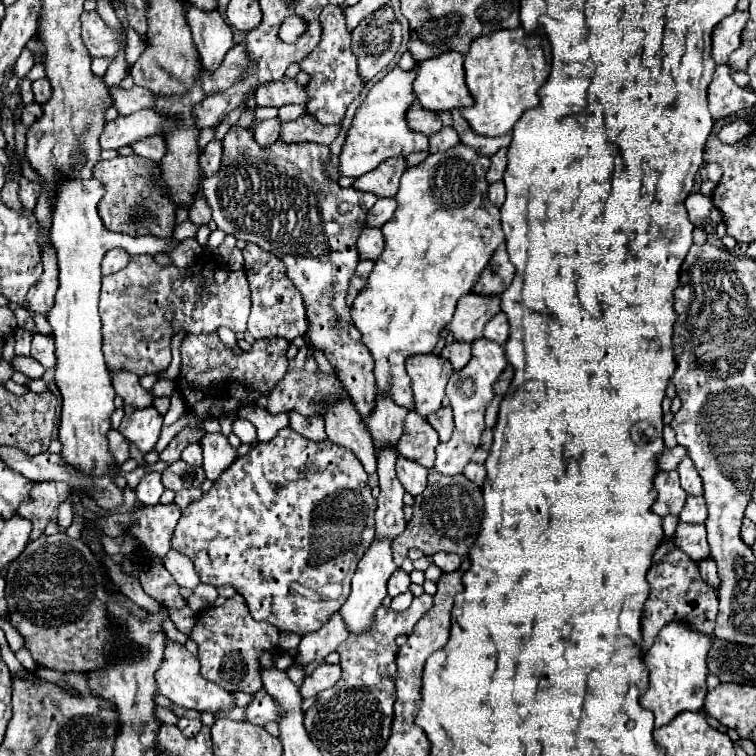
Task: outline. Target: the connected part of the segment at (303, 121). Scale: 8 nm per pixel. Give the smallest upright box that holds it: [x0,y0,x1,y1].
[280,114,340,146]

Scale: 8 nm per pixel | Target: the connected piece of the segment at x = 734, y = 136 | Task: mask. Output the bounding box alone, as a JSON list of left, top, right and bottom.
[718,118,750,144]

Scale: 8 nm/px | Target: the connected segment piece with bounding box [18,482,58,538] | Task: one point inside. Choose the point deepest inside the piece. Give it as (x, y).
(40, 511)

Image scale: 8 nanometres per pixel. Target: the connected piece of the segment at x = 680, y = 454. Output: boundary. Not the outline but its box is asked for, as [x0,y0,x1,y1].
[658,446,686,470]

